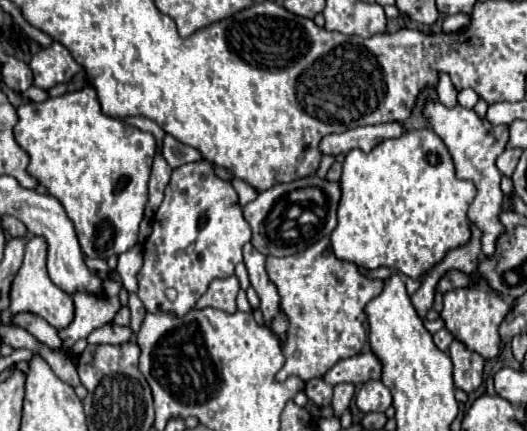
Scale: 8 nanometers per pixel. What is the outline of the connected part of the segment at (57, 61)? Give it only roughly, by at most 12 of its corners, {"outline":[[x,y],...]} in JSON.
{"outline":[[57,41],[33,55],[33,85],[69,83],[83,69]]}

